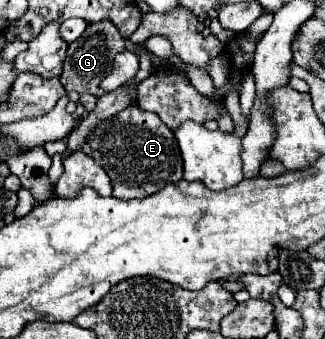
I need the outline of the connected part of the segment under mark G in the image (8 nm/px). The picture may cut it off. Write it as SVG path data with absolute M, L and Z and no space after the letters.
M95 22L89 24L87 30L79 40L69 44L67 58L65 58L65 70L61 74L61 84L67 92L89 92L93 96L99 96L99 84L109 74L109 68L113 66L113 60L117 54L125 50L125 38L119 34L119 30L109 22Z

